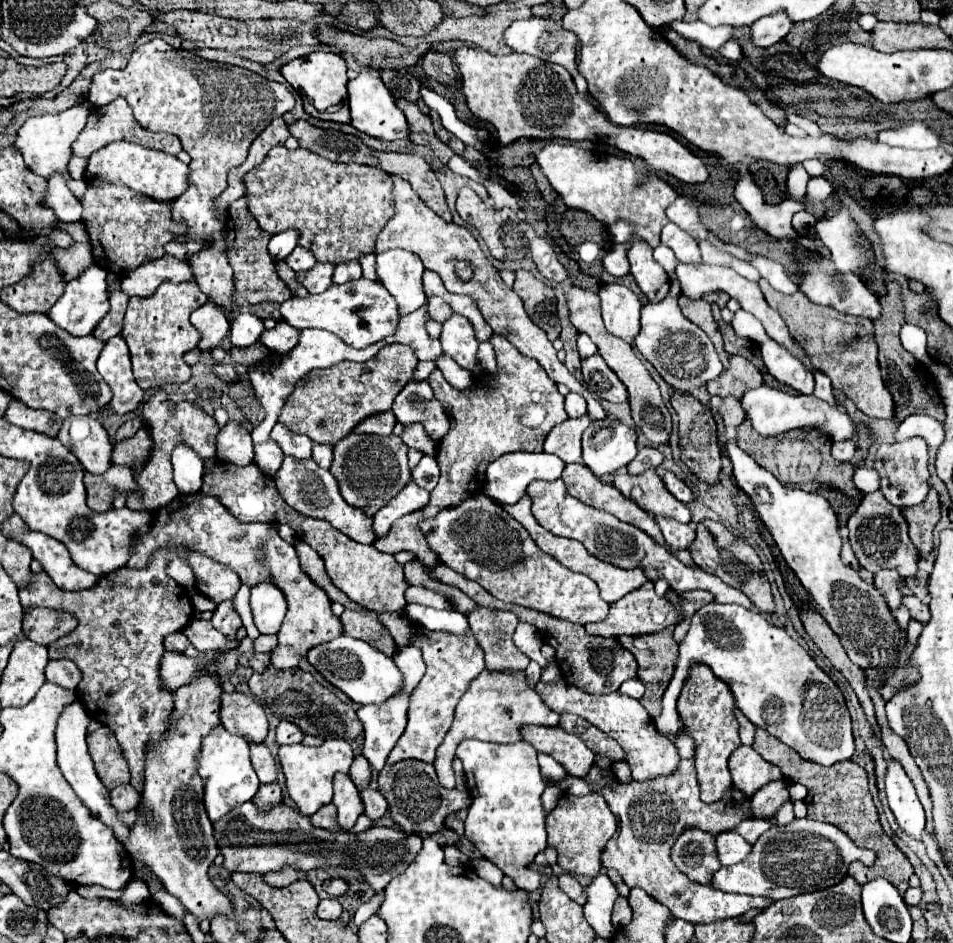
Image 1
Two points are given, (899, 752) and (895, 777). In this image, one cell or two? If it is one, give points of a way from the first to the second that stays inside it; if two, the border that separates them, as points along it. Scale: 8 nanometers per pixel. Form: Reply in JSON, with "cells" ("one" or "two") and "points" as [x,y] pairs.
{"cells":"two","points":[[890,760],[900,763],[901,767],[907,772],[908,778],[912,781],[925,810],[925,828]]}

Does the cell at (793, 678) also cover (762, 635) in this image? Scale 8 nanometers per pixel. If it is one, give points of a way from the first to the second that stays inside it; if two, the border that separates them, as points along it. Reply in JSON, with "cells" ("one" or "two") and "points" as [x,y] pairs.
{"cells":"one","points":[[774,658]]}

